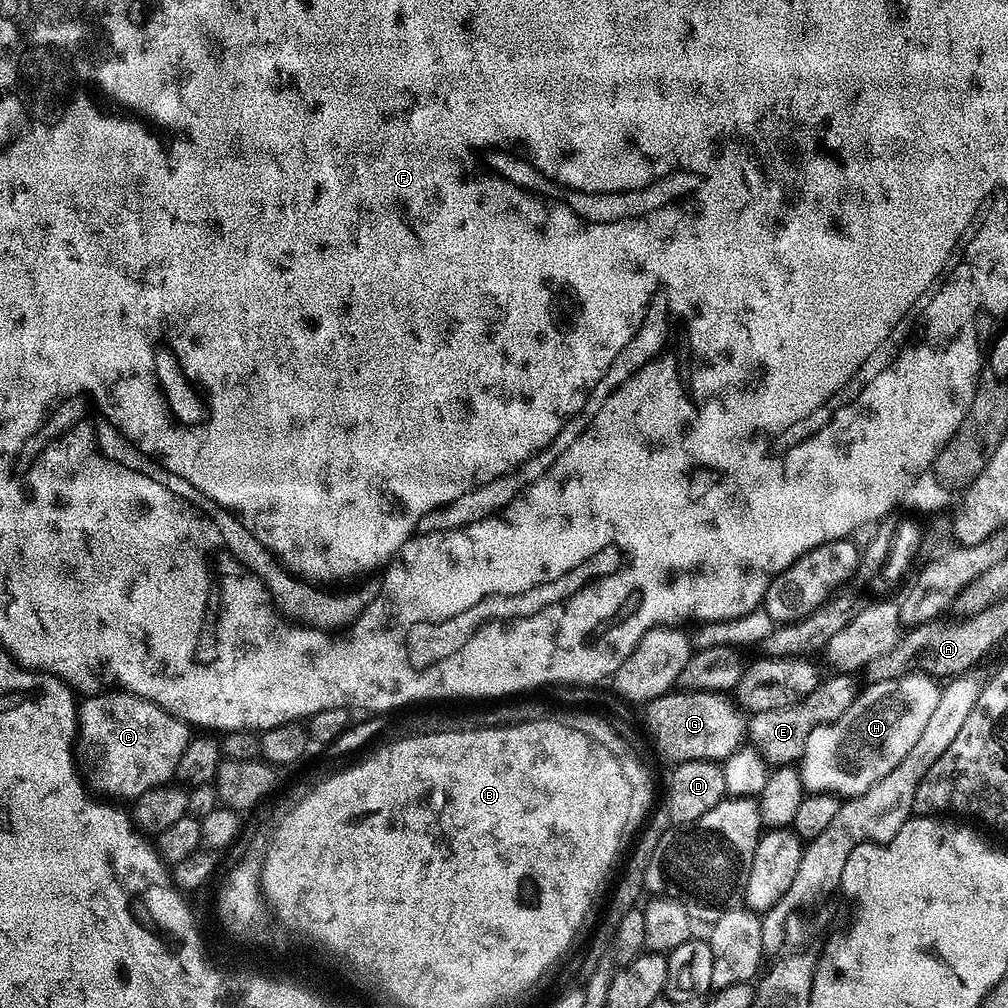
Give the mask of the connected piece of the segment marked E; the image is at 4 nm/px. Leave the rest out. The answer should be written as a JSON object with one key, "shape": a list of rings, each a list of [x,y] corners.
{"shape":[[[832,674],[829,680],[821,679],[806,698],[778,710],[753,712],[746,720],[746,740],[753,749],[760,753],[768,766],[792,766],[800,761],[806,750],[806,738],[818,726],[834,722],[850,710],[858,687],[851,675]]]}

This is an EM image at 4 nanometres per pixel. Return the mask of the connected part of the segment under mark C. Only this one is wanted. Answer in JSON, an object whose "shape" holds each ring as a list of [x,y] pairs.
{"shape":[[[105,690],[79,701],[74,743],[76,766],[85,785],[97,797],[107,798],[112,802],[132,802],[137,796],[146,794],[146,790],[154,790],[175,777],[182,750],[186,750],[190,739],[188,732],[189,725],[162,710],[154,702],[143,700],[133,692]]]}

